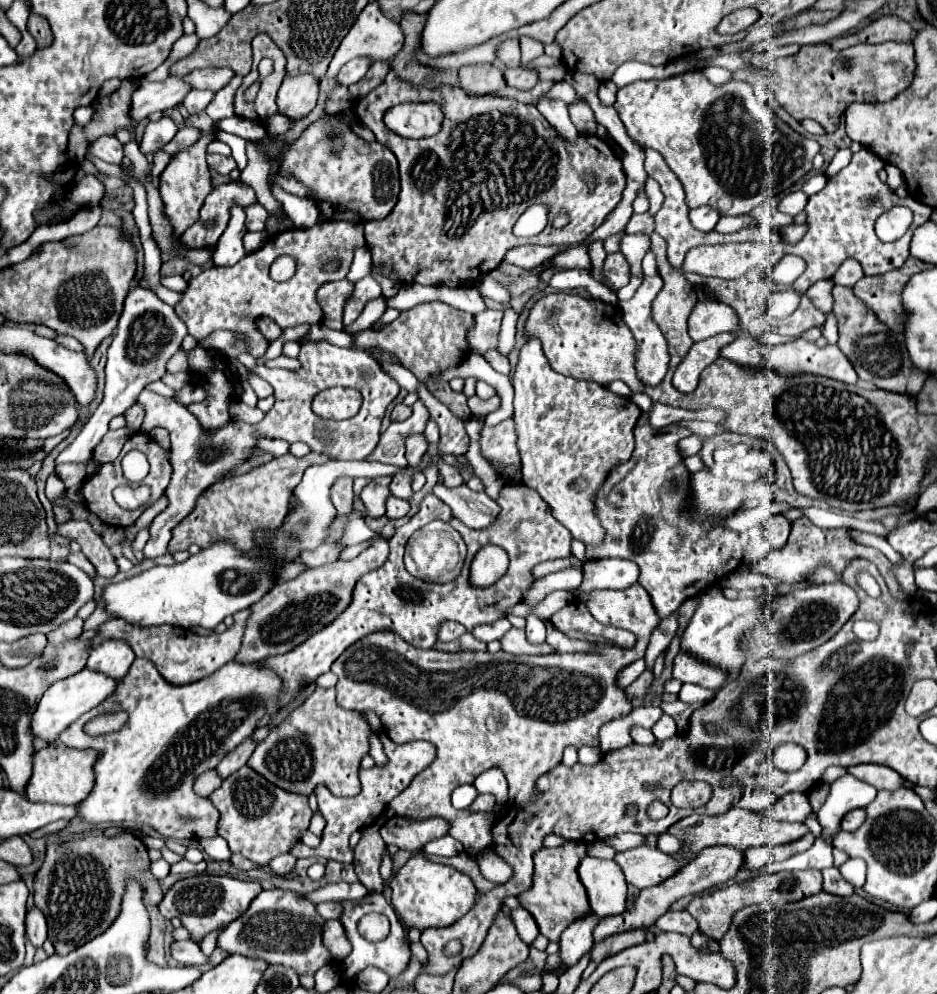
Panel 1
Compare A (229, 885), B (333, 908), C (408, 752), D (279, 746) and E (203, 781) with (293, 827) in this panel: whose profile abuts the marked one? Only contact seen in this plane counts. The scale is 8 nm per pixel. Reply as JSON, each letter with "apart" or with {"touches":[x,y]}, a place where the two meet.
{"A":"apart","B":"apart","C":{"touches":[294,846]},"D":{"touches":[274,783]},"E":{"touches":[215,789]}}

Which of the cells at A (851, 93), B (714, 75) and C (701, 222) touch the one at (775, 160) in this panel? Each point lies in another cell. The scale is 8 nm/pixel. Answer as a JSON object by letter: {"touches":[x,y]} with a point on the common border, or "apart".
{"A":{"touches":[740,81]},"B":{"touches":[711,82]},"C":{"touches":[711,207]}}

